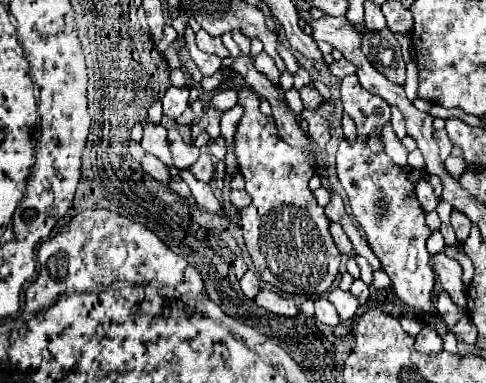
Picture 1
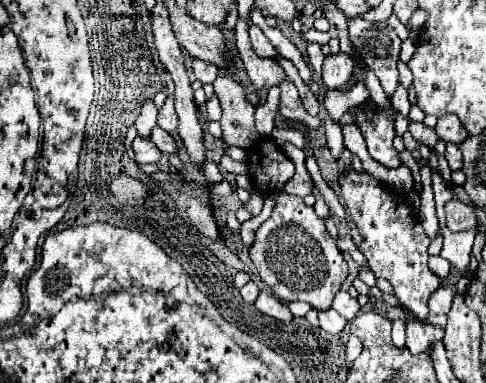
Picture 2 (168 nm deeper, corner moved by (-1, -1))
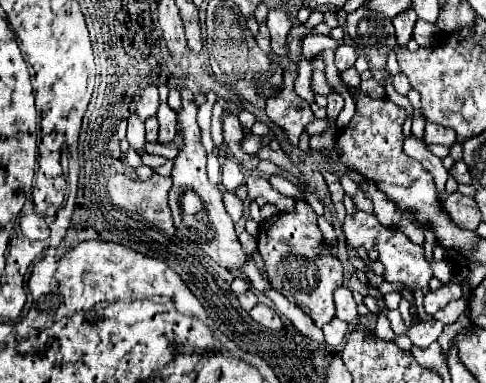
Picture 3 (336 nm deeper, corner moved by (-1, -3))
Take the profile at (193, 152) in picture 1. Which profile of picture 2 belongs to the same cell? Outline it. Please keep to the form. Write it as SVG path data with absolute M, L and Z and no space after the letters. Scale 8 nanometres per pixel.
M154 127L152 133L150 133L150 139L154 141L154 145L156 145L162 153L166 153L166 155L178 155L178 147L176 147L174 137L172 137L170 133L166 133L164 129Z

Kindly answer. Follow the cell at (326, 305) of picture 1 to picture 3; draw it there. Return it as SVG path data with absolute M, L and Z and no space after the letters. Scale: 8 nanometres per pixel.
M334 317L330 323L326 323L326 327L322 327L324 337L326 337L326 343L328 343L330 347L338 347L338 345L344 341L346 329L348 329L348 325L342 323L342 321L338 321L338 319Z

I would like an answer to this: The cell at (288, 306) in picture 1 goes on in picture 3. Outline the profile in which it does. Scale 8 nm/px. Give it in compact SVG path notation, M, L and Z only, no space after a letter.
M258 303L252 311L250 311L250 315L252 315L252 319L254 321L258 321L260 325L264 325L264 327L268 327L268 329L282 329L282 319L278 317L278 313L274 311L274 309L270 309L268 305L264 305L264 303Z

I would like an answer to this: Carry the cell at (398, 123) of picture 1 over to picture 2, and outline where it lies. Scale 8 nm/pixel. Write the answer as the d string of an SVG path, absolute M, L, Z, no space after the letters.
M398 83L398 87L396 87L396 93L394 93L394 97L392 97L392 103L394 103L394 107L404 115L404 117L408 117L408 111L410 111L410 101L408 101L408 91Z

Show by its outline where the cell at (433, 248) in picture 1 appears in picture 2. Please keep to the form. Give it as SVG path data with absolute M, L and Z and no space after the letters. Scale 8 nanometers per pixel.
M430 257L430 271L438 277L438 279L446 279L448 271L450 271L450 263L442 257Z

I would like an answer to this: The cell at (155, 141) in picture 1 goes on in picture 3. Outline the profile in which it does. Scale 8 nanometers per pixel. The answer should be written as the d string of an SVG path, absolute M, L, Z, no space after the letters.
M148 85L148 87L144 89L144 93L142 93L140 101L138 101L136 113L138 113L138 117L140 117L142 121L146 121L148 117L156 115L158 105L160 105L160 103L158 103L158 89L156 89L154 85Z

